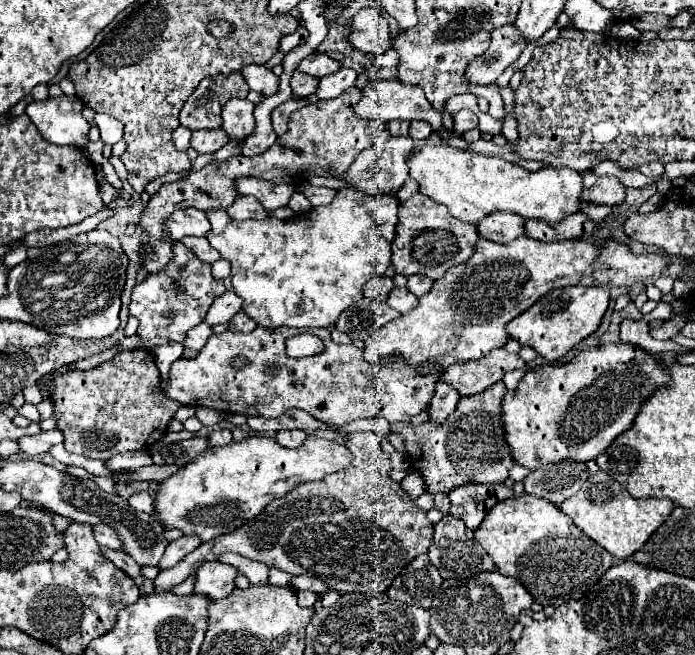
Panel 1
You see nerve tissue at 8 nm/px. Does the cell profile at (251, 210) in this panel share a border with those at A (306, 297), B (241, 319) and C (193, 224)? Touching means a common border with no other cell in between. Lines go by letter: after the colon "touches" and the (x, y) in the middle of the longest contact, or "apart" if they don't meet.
A: touches (244, 219)
B: apart
C: apart

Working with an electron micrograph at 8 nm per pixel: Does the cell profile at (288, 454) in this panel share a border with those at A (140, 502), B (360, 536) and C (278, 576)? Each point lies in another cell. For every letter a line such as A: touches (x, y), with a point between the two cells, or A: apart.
A: touches (153, 507)
B: touches (284, 496)
C: apart

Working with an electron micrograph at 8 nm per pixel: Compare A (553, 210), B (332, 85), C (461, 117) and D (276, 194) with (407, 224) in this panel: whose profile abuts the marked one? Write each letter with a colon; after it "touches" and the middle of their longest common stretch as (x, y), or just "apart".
A: touches (446, 209)
B: apart
C: apart
D: apart

